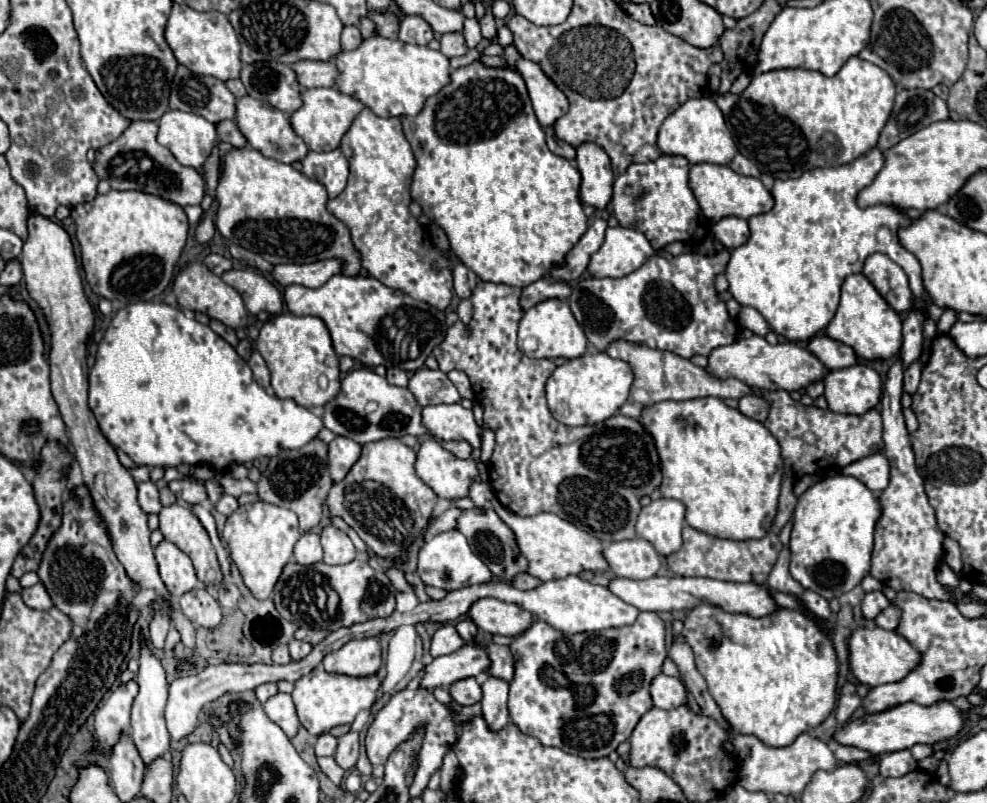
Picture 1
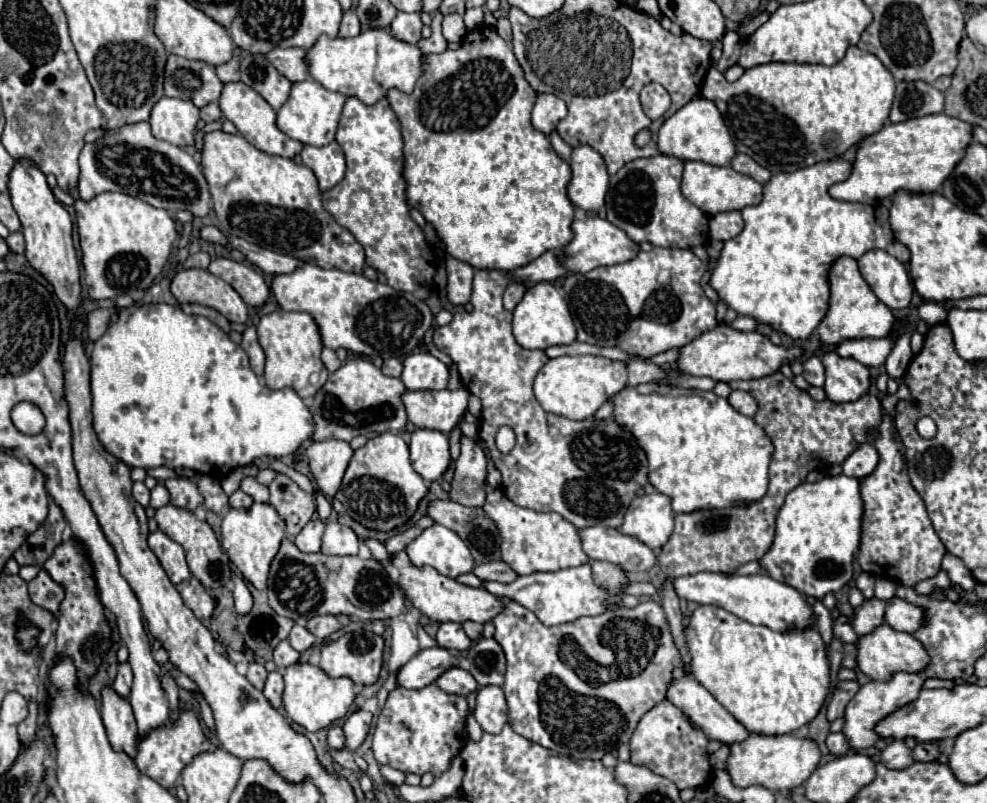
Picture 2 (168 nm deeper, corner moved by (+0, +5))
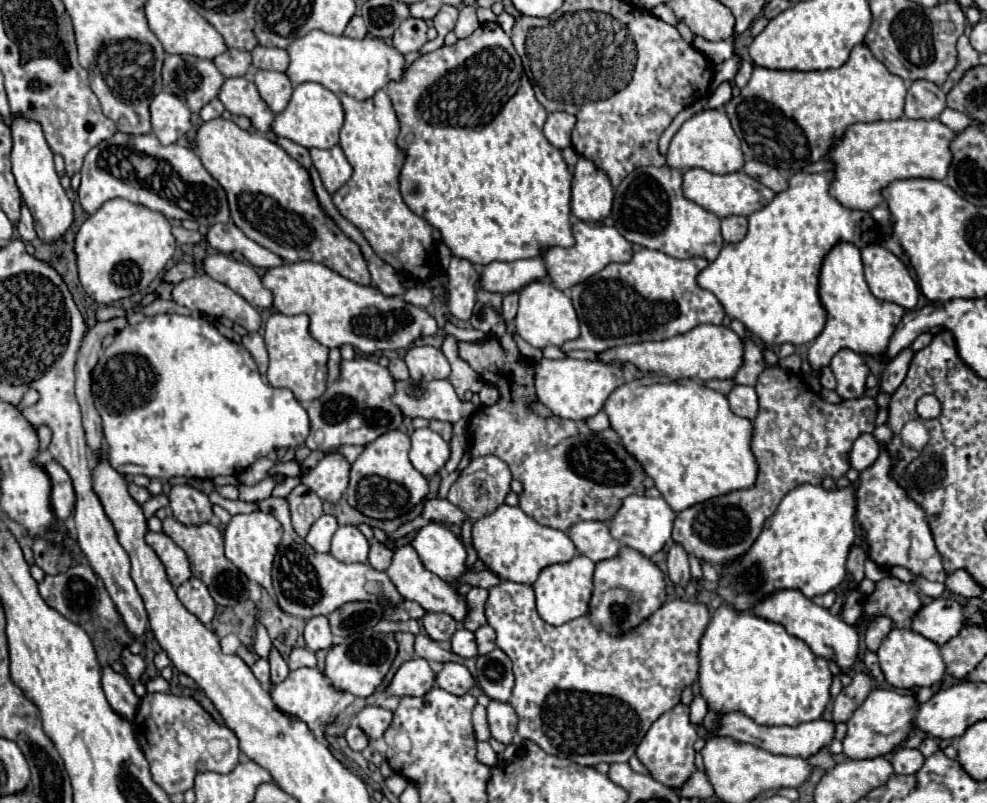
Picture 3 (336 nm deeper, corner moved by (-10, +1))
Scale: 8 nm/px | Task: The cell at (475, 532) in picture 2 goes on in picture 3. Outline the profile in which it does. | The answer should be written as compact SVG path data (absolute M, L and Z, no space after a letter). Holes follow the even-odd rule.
M428 499L422 509L422 517L426 521L436 521L436 523L456 523L462 525L464 513L452 505L448 499Z

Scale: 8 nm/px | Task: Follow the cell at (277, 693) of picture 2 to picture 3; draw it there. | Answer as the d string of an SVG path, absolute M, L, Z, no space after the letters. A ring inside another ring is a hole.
M272 647L272 649L270 649L268 663L270 663L270 669L272 669L272 679L270 679L272 683L280 683L280 681L284 681L284 679L288 677L290 669L288 669L286 661L282 659L282 655L280 655L280 651L278 651L276 647Z

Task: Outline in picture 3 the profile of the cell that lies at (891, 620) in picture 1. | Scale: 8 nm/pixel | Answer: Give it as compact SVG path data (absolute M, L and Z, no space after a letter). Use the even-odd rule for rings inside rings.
M934 599L924 605L924 609L914 617L912 629L934 641L936 645L944 645L950 639L958 637L964 627L962 607L954 599Z

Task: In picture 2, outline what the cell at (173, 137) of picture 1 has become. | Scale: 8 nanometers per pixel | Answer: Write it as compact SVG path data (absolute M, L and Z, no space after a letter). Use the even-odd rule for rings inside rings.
M162 97L150 115L152 135L178 147L194 145L196 125L200 121L200 109L184 99Z

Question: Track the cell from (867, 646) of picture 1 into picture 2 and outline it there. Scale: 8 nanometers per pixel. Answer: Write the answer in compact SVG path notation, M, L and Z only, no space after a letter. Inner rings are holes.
M886 623L878 625L872 633L862 635L856 643L856 649L858 649L858 655L856 655L858 669L876 681L886 681L896 671L908 671L908 673L922 671L926 667L926 663L930 663L930 657L928 657L926 649L922 647L922 643L918 643L918 639L914 639L910 633L894 631Z

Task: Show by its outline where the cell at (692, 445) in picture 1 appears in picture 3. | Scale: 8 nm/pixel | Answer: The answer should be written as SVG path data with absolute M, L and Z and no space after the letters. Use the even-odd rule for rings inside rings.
M632 379L612 391L604 403L604 411L624 449L642 465L644 473L652 477L654 487L676 513L702 503L704 499L752 487L756 481L756 461L752 459L752 451L748 447L752 439L752 423L744 417L736 417L730 411L726 395L704 387L704 383L686 379L646 385L640 379Z

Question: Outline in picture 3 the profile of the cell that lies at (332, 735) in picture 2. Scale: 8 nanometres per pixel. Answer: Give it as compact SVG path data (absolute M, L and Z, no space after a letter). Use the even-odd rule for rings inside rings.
M350 727L350 729L346 729L344 737L346 737L348 745L350 745L354 751L362 751L364 747L368 747L368 745L370 745L368 735L366 735L360 727Z

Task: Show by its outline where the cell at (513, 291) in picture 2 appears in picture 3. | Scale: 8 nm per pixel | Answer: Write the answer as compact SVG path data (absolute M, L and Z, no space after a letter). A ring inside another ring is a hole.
M508 293L502 299L502 317L506 321L514 321L516 317L516 307L518 307L518 293Z

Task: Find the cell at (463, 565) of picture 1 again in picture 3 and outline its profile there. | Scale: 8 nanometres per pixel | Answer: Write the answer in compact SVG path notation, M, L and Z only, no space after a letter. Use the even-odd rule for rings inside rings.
M428 523L422 529L418 529L416 535L414 535L414 539L410 541L410 545L416 549L422 565L430 573L438 575L444 581L456 581L466 571L466 565L464 565L464 561L466 561L466 549L442 523Z

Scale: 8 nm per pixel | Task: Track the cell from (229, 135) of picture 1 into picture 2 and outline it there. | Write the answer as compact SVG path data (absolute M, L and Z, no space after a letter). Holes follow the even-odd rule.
M210 103L210 105L202 107L202 109L200 109L200 119L204 119L206 123L220 121L220 119L222 119L222 111L220 111L218 103Z

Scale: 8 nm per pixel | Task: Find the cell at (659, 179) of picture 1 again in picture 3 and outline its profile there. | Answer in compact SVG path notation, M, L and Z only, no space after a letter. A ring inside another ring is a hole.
M668 165L638 167L632 171L632 175L628 175L616 189L612 219L614 227L630 243L638 243L646 249L656 249L678 259L702 257L706 261L714 261L720 247L724 247L720 219L682 195L682 171Z

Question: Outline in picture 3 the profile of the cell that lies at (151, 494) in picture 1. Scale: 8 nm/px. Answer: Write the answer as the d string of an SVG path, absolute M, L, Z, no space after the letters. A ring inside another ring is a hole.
M128 479L128 491L130 491L132 499L134 499L138 505L142 505L142 503L146 503L146 501L150 499L150 493L148 493L148 489L134 485L130 479Z

